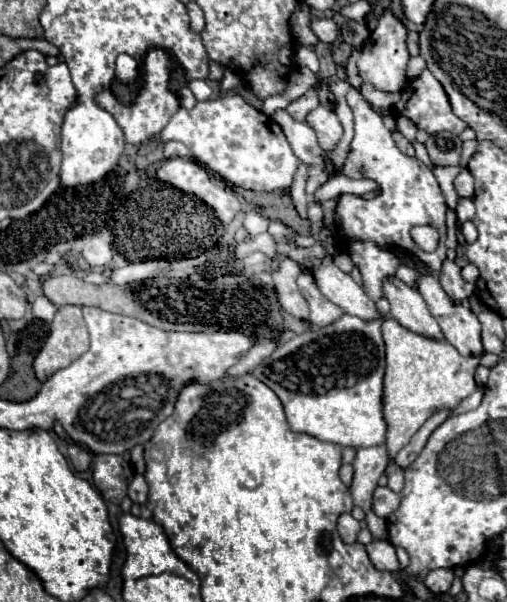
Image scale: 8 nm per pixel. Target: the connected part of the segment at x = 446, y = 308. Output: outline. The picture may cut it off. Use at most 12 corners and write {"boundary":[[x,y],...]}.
{"boundary":[[435,276],[417,290],[459,354],[481,354],[481,324]]}

